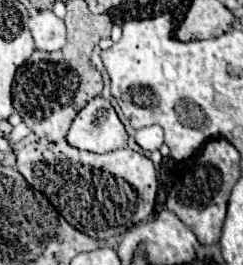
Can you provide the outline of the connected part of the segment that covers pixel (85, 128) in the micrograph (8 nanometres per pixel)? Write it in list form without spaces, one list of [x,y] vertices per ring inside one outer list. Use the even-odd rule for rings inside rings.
[[[100,96],[90,100],[76,116],[70,132],[68,144],[88,152],[112,152],[124,148],[128,134],[124,124],[116,116],[112,104]]]

